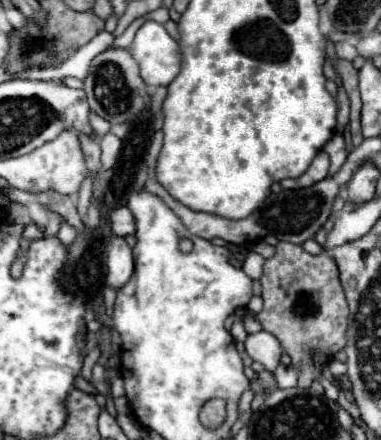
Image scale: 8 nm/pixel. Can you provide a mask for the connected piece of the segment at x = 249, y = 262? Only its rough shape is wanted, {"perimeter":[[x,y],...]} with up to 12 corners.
{"perimeter":[[250,251],[246,257],[248,277],[258,279],[264,257]]}

